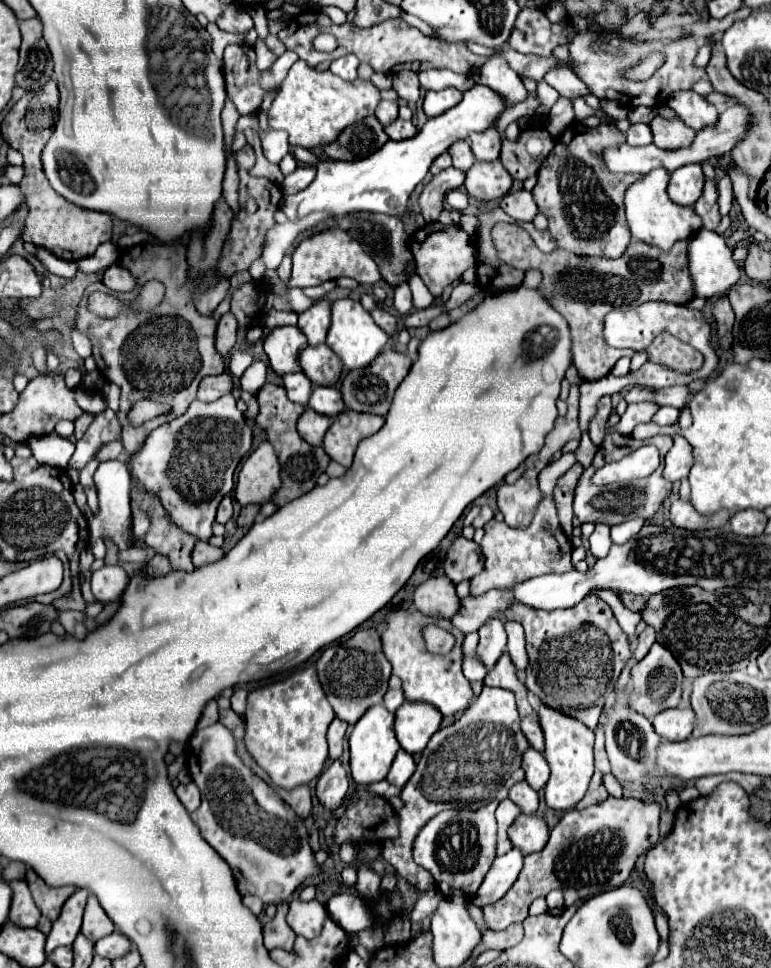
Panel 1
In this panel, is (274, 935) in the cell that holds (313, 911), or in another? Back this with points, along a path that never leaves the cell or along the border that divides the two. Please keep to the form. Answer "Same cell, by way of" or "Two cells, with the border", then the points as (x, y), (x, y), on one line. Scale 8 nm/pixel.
Two cells, with the border (288, 902), (289, 912), (286, 916), (286, 920), (289, 924), (289, 927), (291, 927), (291, 929), (295, 931), (296, 936)

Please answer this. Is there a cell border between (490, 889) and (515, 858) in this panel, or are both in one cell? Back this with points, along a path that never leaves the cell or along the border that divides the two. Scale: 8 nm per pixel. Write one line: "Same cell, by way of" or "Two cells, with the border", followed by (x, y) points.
Same cell, by way of (502, 872)

